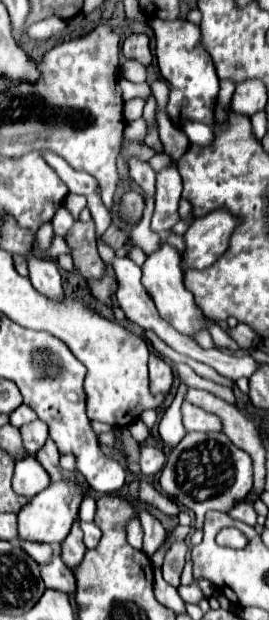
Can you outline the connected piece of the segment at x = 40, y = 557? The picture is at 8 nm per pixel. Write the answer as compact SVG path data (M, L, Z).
M20 541L20 547L24 547L24 551L42 567L42 565L48 565L52 561L52 555L54 555L54 547L52 545L46 545L46 543L22 543Z

